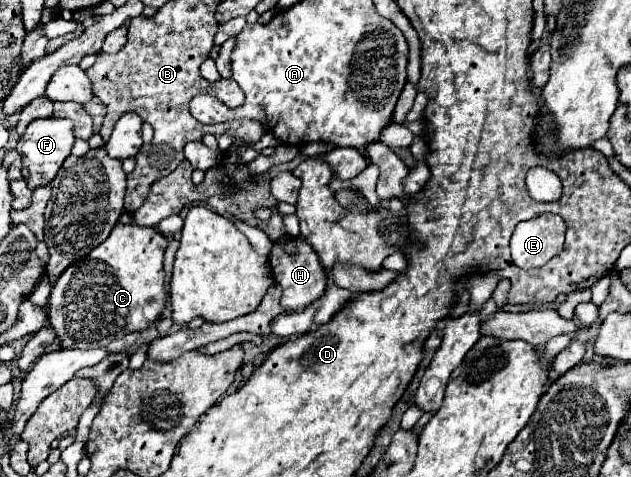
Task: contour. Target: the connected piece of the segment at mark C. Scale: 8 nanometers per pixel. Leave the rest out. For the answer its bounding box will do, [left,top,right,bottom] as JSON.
[49,224,167,350]

